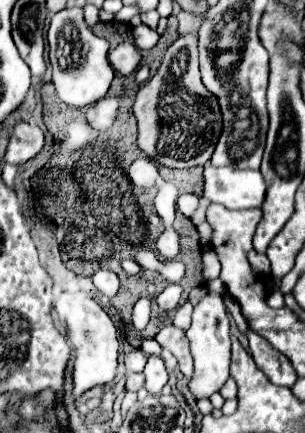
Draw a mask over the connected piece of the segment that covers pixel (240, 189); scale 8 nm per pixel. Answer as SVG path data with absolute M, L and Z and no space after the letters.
M204 167L204 199L220 203L226 209L260 207L266 183L260 171L244 171L236 167Z

